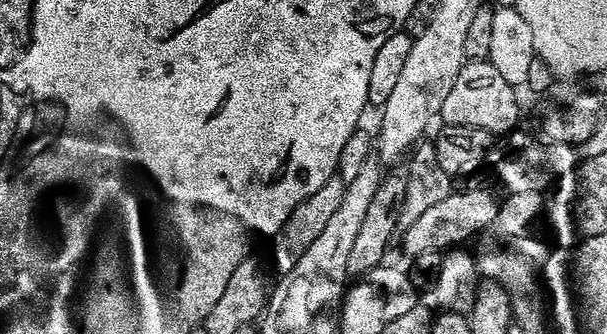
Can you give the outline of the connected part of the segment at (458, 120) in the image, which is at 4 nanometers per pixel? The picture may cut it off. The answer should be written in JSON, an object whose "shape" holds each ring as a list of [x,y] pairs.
{"shape":[[[467,60],[460,75],[456,75],[456,83],[452,83],[452,91],[448,91],[444,99],[440,114],[441,124],[483,129],[495,135],[509,134],[519,124],[518,97],[514,93],[517,93],[515,86],[500,76],[500,71],[492,67],[490,60]]]}

